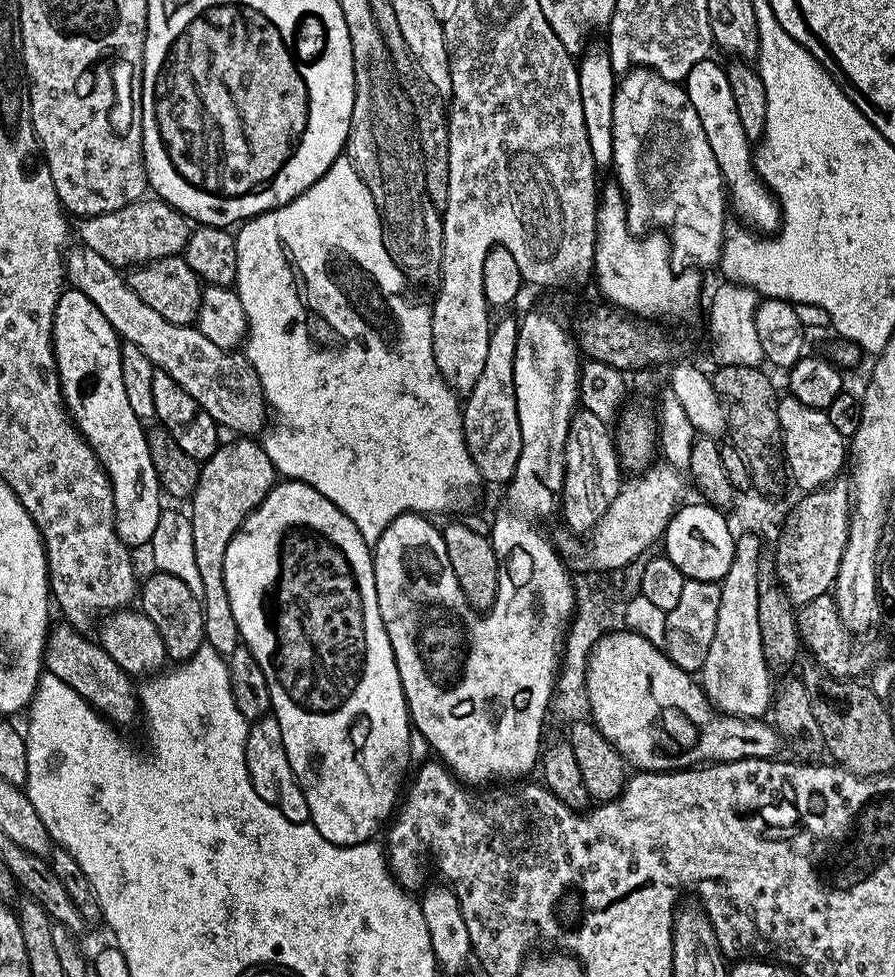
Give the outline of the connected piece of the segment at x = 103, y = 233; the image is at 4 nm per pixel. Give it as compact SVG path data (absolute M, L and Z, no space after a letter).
M145 198L114 214L85 217L79 224L79 241L121 270L180 256L190 235L187 217L159 198Z

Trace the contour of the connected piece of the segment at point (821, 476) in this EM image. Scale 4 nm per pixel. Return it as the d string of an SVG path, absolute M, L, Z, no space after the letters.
M791 394L777 403L777 414L781 424L782 452L800 492L807 494L829 487L848 464L848 440L832 425L827 411L810 409Z

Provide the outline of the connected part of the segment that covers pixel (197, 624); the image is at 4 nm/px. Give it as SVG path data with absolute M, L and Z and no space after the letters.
M159 570L153 573L145 584L143 581L142 591L138 596L139 603L144 603L144 615L150 618L150 622L154 622L154 626L158 626L158 634L162 634L166 642L169 661L177 665L186 664L206 647L203 599L196 596L194 590L190 590L190 586L182 582L182 578L174 578L174 574L166 574Z

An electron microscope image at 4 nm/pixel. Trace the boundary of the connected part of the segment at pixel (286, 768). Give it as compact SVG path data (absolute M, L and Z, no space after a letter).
M269 714L249 727L246 762L250 778L254 782L254 790L258 790L258 794L267 804L277 808L282 818L295 824L307 824L311 821L310 802L306 802L306 794L302 794L302 786L294 770L290 770L290 758L286 754L286 742L282 738L282 726L276 721L275 715Z

